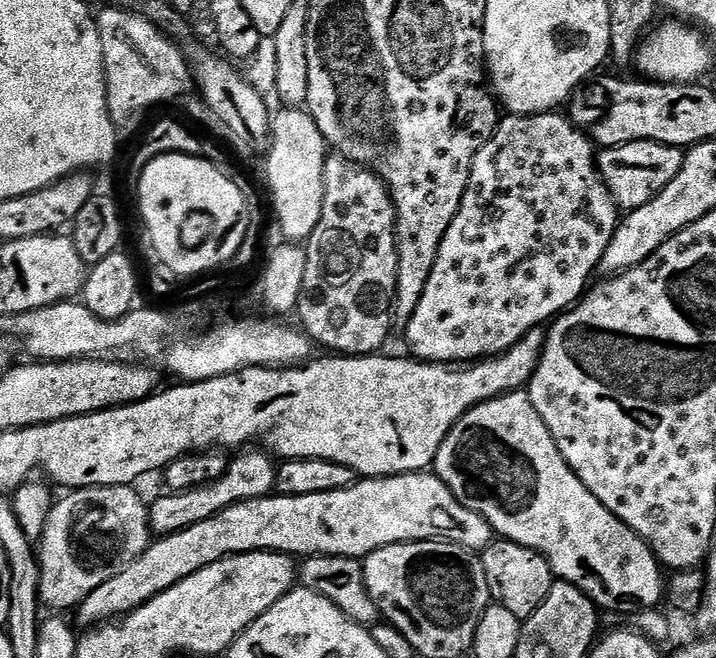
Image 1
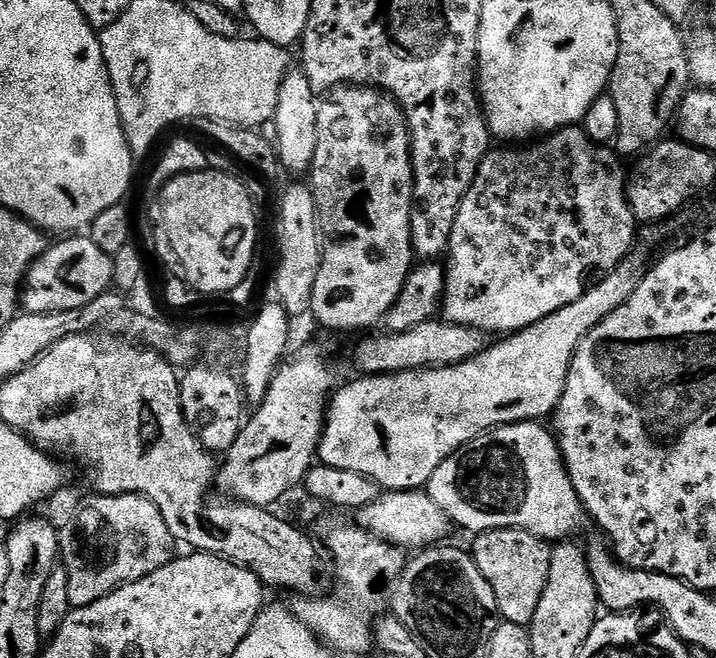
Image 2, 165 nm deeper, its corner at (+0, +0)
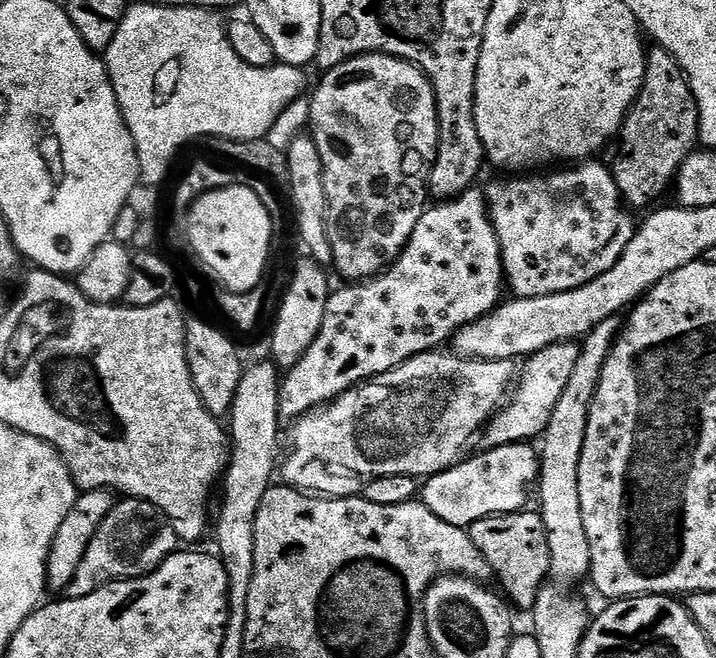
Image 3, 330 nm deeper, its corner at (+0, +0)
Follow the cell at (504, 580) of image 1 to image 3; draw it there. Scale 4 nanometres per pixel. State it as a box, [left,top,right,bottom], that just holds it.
[466,511,552,610]

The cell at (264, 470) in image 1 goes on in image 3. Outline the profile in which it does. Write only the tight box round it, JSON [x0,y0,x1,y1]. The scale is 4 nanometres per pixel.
[280,186,506,422]

